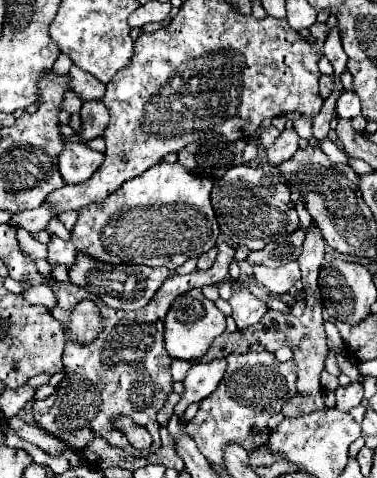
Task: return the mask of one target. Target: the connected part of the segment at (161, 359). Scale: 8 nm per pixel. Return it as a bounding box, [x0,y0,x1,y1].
[33,242,235,454]

